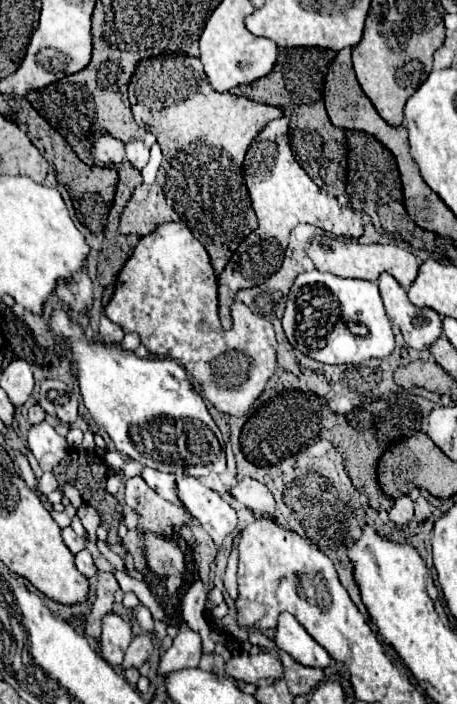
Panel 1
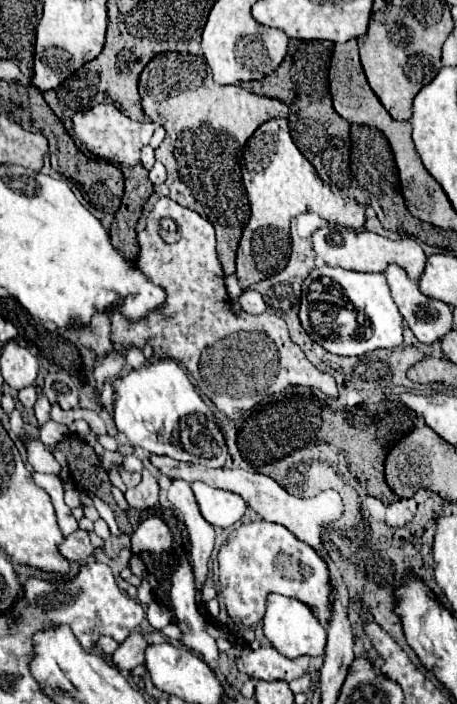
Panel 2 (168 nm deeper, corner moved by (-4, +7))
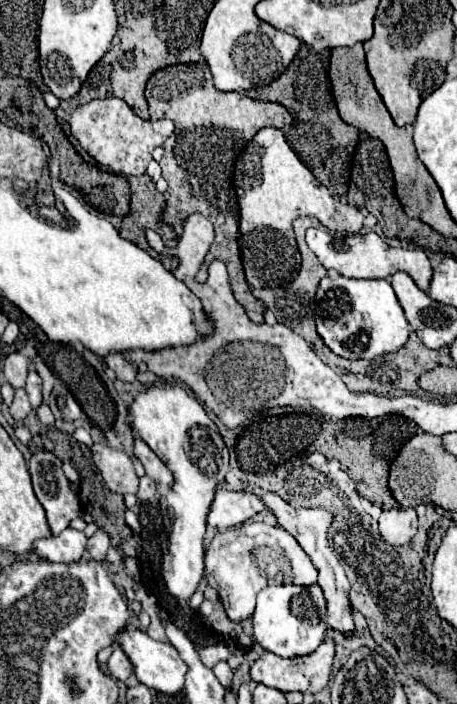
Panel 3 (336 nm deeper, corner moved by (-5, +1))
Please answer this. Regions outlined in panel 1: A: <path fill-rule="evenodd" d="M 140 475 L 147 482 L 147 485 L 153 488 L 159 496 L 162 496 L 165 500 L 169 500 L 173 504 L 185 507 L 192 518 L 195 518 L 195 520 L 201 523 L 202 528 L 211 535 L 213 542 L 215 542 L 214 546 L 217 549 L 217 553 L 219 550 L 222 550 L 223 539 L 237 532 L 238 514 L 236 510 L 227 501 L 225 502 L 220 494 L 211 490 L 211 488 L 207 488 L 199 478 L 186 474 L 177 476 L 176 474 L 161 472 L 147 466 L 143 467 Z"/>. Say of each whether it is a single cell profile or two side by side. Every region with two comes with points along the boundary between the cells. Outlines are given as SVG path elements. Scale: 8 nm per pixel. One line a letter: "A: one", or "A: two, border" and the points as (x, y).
A: two, border (177, 476), (175, 479), (175, 494), (183, 506)

